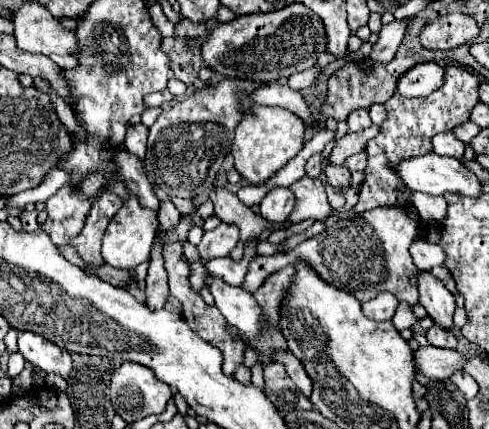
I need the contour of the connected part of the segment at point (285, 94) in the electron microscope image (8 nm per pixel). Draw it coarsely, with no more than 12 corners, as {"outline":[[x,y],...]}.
{"outline":[[269,82],[255,90],[243,106],[263,104],[291,110],[315,128],[311,108],[301,92],[285,82]]}

